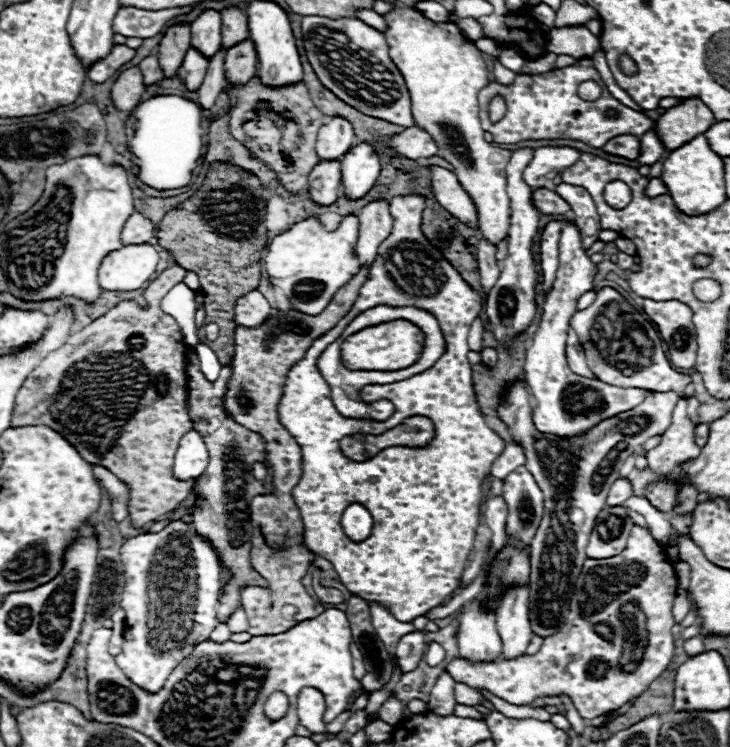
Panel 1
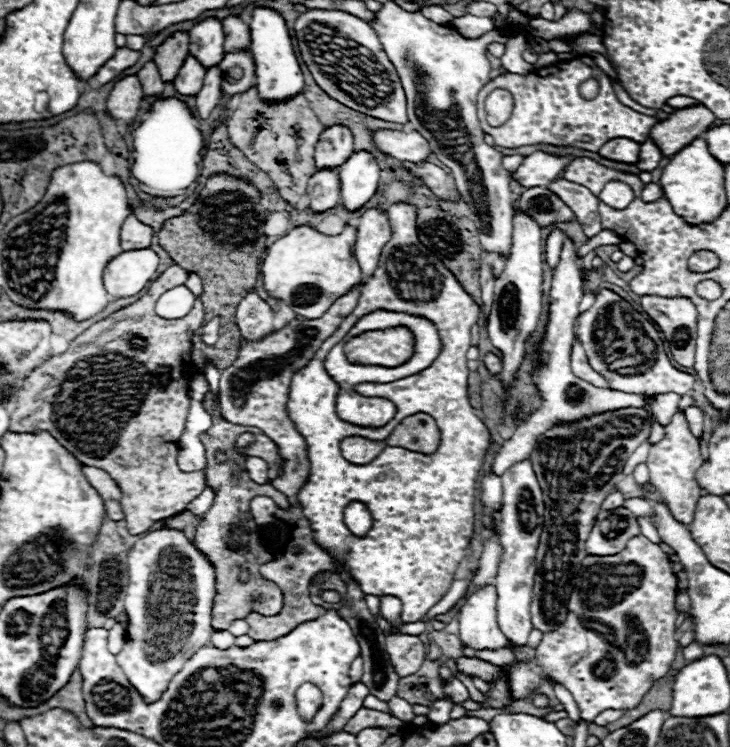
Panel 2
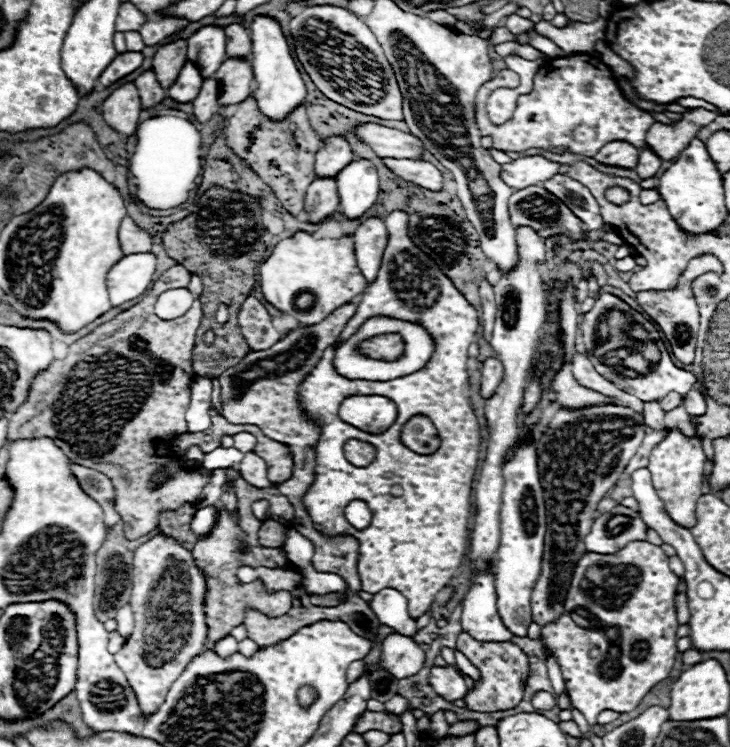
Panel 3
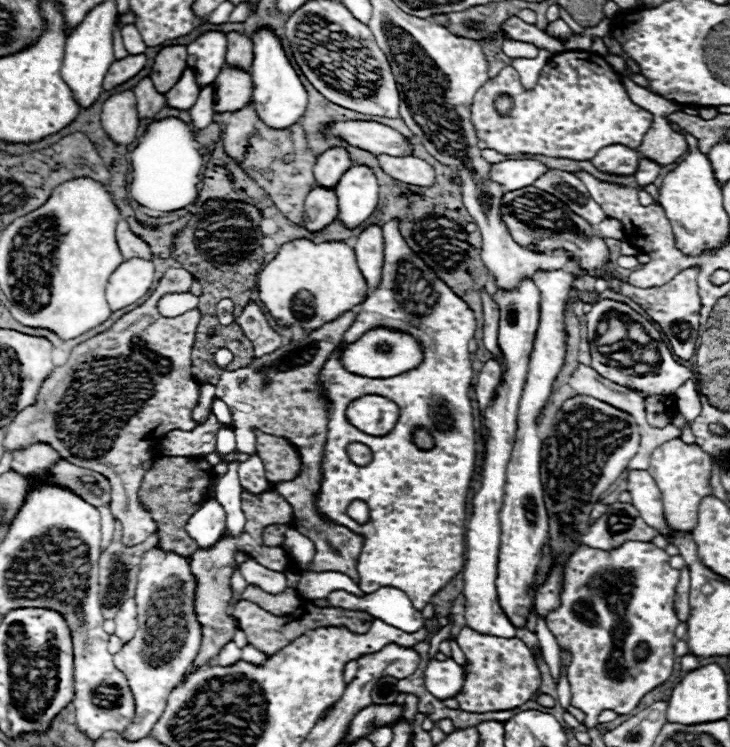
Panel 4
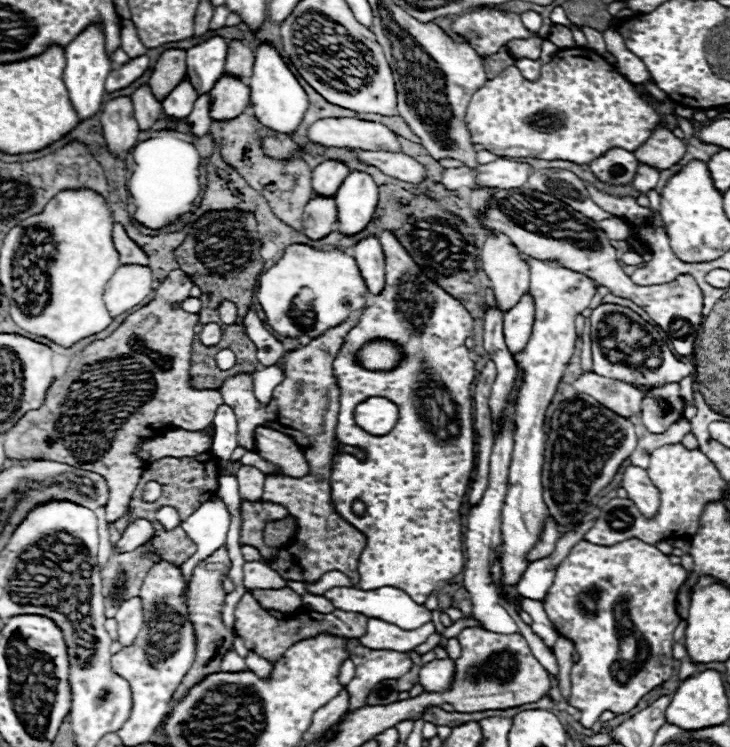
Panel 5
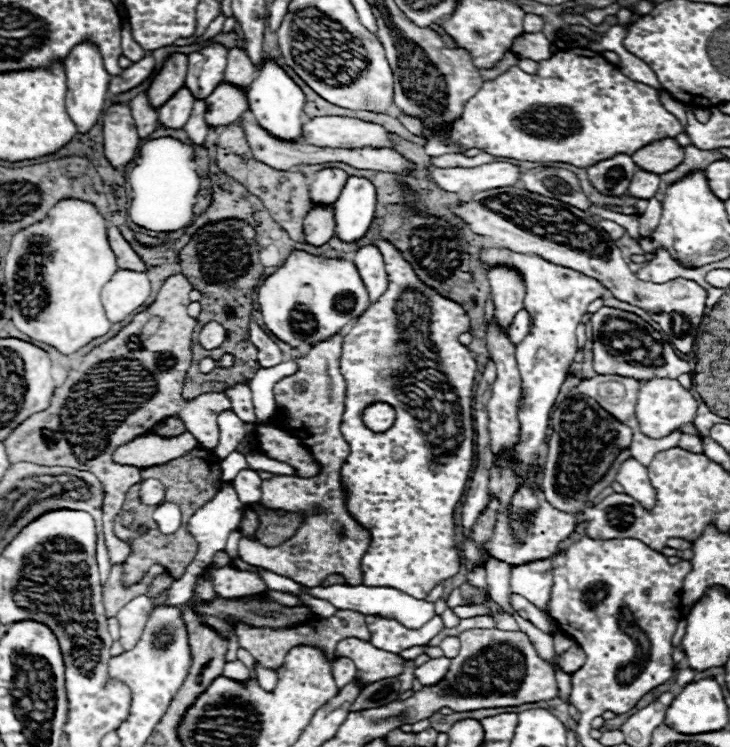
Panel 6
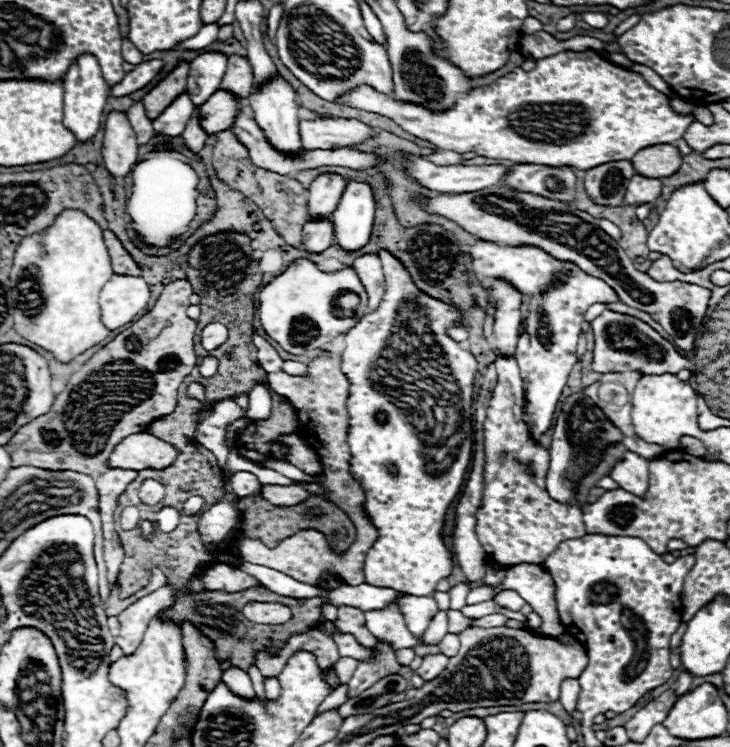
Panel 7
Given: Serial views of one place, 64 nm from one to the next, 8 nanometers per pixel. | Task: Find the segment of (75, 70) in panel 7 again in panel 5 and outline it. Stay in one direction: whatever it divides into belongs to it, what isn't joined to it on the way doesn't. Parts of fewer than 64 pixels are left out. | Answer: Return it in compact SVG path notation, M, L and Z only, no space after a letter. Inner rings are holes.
M100 22L88 26L88 30L82 30L66 48L66 68L64 68L64 84L68 88L72 106L78 114L78 118L90 118L96 114L102 106L102 96L104 96L104 82L108 78L108 72L112 70L112 60L106 54L106 42L104 42L104 28Z

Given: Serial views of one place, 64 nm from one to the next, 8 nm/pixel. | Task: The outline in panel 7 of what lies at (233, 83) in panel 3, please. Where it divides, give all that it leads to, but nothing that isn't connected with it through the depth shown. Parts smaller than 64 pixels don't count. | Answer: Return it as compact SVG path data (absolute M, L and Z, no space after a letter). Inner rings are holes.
M216 90L204 106L200 106L200 124L208 134L216 134L220 130L226 130L234 124L236 116L240 112L240 98L234 94L228 94L228 90Z

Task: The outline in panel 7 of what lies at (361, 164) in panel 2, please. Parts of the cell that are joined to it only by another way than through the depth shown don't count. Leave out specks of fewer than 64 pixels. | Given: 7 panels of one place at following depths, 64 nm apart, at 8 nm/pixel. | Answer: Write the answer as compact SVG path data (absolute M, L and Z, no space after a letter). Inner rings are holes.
M350 180L342 192L340 204L332 212L334 236L344 250L360 250L372 232L376 200L372 188Z

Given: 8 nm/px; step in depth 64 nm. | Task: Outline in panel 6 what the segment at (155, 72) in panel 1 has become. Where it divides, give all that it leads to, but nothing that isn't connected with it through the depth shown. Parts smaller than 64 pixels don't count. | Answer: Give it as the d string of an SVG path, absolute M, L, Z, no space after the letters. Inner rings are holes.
M140 92L138 96L134 96L130 100L130 110L132 110L132 118L136 120L138 136L148 138L158 124L158 110L154 106L150 106L148 94Z

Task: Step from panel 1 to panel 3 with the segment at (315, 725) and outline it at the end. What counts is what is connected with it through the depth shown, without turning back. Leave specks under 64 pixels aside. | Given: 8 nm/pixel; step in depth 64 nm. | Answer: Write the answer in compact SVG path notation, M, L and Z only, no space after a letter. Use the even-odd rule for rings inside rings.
M304 686L304 688L300 688L300 692L298 692L298 700L300 700L300 706L304 706L304 708L312 706L314 700L316 700L316 690L314 690L312 686Z

